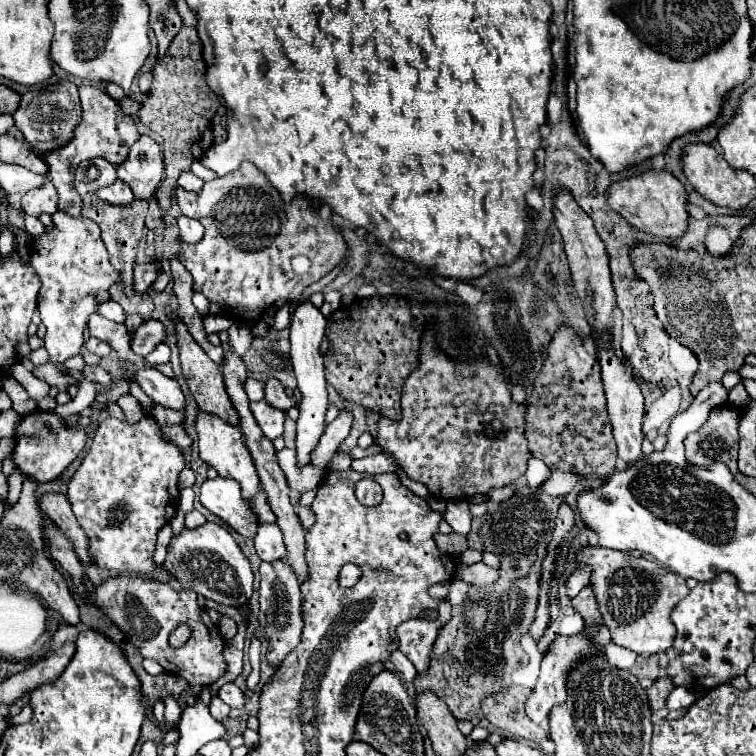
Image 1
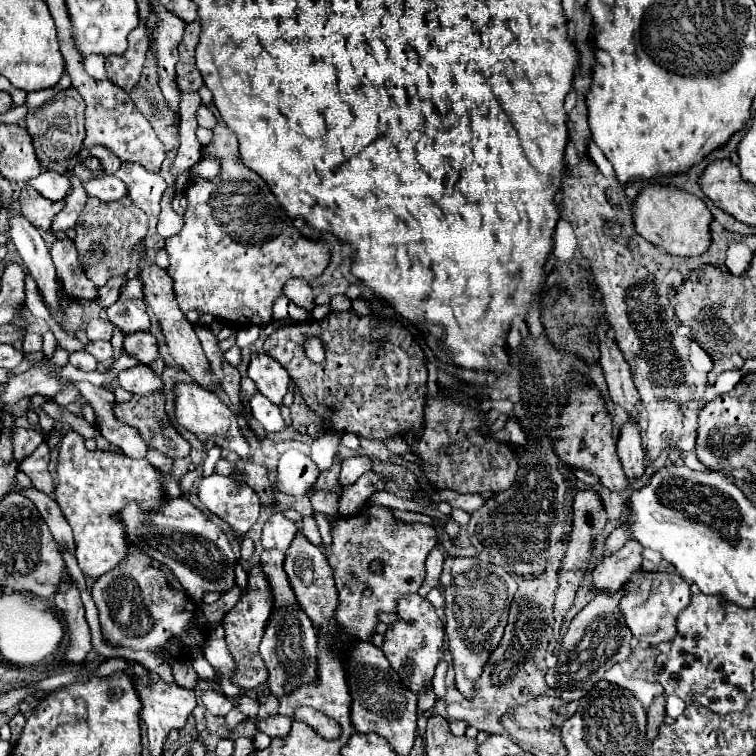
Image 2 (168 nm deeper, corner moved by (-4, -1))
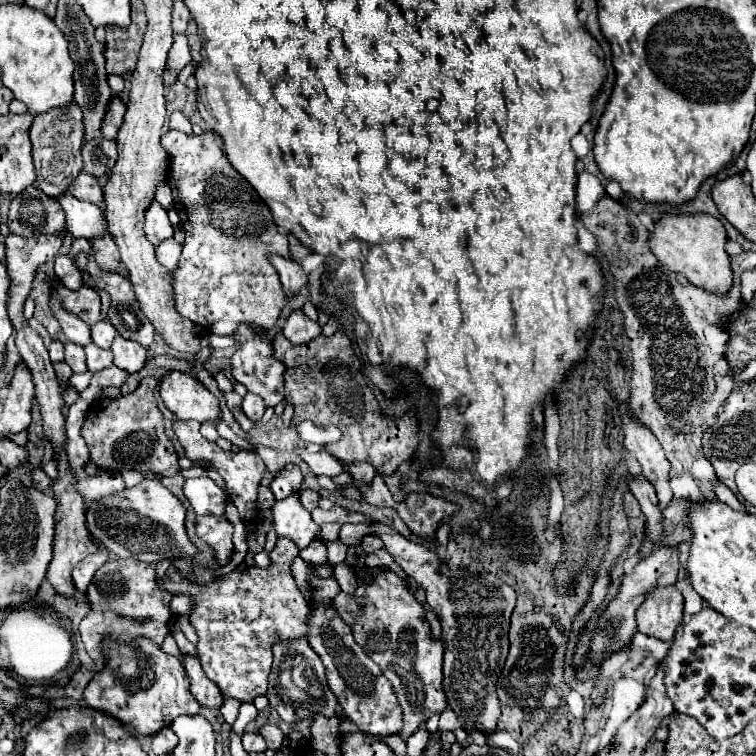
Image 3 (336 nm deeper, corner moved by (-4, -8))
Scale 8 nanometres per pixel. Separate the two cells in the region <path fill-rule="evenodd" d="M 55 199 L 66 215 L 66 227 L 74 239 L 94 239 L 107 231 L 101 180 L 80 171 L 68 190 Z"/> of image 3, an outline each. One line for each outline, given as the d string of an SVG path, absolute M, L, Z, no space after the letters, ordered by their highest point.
M80 171L67 191L78 200L103 206L103 184L101 180L87 175L86 172Z
M68 191L55 199L66 215L66 227L74 239L94 239L107 231L104 206L78 200Z

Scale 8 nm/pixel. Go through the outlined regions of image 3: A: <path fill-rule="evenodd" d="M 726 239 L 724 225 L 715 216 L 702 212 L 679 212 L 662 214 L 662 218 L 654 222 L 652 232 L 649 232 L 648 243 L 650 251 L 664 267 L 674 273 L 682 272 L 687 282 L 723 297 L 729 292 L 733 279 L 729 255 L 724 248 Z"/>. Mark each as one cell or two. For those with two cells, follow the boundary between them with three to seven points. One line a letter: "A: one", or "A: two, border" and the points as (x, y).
A: one

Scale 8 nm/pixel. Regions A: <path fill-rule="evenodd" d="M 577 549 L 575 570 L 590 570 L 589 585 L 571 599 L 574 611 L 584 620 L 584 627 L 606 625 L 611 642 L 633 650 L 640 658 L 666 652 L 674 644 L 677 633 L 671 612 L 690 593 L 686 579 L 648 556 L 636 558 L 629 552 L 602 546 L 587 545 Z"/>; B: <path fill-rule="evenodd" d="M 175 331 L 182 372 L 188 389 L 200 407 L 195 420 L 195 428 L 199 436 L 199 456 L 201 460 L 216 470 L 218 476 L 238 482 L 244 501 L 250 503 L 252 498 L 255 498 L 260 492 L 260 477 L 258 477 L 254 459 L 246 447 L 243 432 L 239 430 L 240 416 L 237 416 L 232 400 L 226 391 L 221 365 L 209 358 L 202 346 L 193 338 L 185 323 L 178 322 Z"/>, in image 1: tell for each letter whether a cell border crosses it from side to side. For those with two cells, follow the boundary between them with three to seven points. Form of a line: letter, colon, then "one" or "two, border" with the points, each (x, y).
A: two, border (589, 584), (601, 617), (600, 623)
B: two, border (200, 411), (214, 413), (238, 428)

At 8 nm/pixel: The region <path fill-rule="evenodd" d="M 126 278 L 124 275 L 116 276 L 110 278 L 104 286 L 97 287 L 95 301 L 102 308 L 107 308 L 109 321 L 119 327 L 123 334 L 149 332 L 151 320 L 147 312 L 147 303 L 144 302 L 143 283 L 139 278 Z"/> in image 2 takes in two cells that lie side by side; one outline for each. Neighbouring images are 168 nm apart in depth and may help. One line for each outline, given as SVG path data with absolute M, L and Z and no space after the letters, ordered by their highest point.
M116 276L110 278L102 287L97 287L97 292L95 296L96 303L103 308L110 307L119 299L121 285L125 284L127 277Z
M139 278L127 279L121 285L119 299L107 307L109 321L119 327L123 334L149 332L150 316L142 292L143 283Z

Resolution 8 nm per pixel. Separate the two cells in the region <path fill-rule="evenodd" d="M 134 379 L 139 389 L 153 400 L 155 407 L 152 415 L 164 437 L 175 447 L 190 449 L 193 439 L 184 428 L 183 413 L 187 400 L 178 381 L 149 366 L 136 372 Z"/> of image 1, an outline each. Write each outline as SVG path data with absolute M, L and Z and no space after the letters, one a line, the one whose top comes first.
M149 366L136 372L134 379L139 389L143 390L155 405L171 410L185 410L187 400L176 379L169 378L157 368Z
M155 405L153 409L153 418L155 423L159 424L159 429L164 437L174 443L175 447L188 450L193 444L188 432L184 428L183 411L171 410L161 405Z

